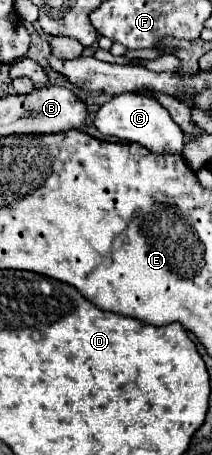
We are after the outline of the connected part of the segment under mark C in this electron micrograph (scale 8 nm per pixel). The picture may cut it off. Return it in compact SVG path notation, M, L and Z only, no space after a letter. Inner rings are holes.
M124 93L120 97L112 97L96 113L94 125L104 135L140 143L142 147L146 147L156 155L168 155L168 153L182 155L182 149L184 149L182 129L172 121L172 117L168 115L168 111L164 111L158 99L152 99L152 95L146 95L146 93Z

